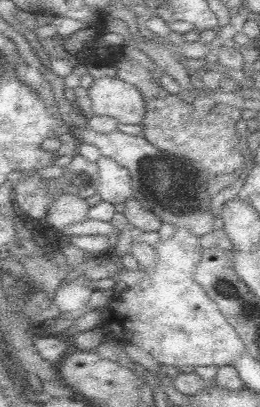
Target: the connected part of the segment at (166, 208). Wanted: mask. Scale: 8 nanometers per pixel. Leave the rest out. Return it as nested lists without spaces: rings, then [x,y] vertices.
[[[84,127],[80,128],[75,138],[78,142],[95,145],[101,156],[112,158],[119,166],[126,168],[133,182],[132,198],[152,211],[162,223],[189,229],[202,239],[208,238],[218,226],[209,206],[217,186],[207,178],[207,173],[199,172],[193,162],[157,150],[153,143],[145,139],[144,132],[133,136],[118,129],[111,133],[97,133]]]

